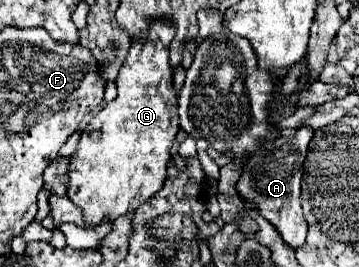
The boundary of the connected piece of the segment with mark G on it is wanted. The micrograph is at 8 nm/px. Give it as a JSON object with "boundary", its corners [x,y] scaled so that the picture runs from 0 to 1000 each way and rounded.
{"boundary":[[[446,71],[412,101],[407,154],[362,169],[323,288],[329,363],[251,453],[195,588],[184,738],[223,775],[234,835],[251,850],[373,798],[462,678],[474,543],[496,498],[496,371],[468,236],[485,116],[474,79]]]}

